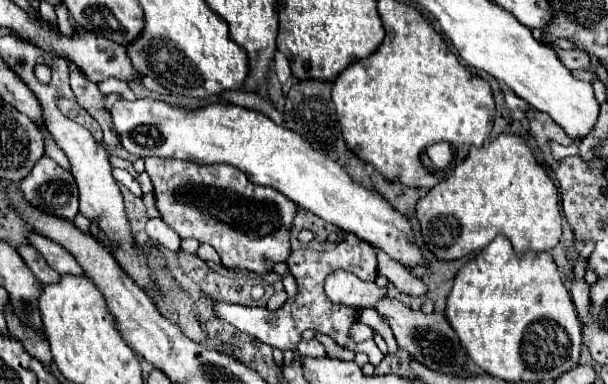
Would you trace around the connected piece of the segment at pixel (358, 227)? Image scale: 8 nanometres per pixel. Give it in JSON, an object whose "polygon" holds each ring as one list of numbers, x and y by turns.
{"polygon":[[119,99,109,113,121,147,131,155,171,157,201,165,229,163,247,173,253,183,281,191,323,221,385,251,407,271,429,267,429,261,415,243,413,227,403,213,399,213,381,193,353,181,337,161,323,151,313,149,301,135,273,123,259,111,221,103,201,109,181,109,157,99]]}

